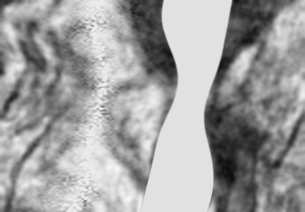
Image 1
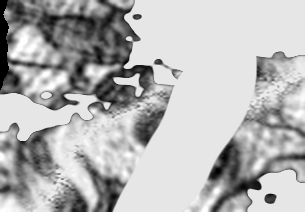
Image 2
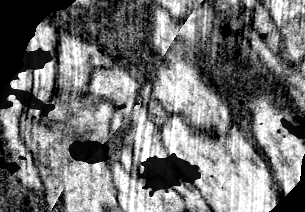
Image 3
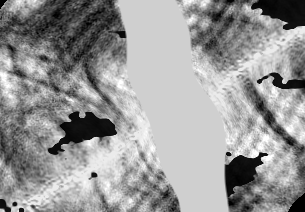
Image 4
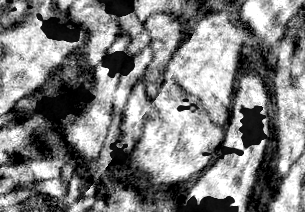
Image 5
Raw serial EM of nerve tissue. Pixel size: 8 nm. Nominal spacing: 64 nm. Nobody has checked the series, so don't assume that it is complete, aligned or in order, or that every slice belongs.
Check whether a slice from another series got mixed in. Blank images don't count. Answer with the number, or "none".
2

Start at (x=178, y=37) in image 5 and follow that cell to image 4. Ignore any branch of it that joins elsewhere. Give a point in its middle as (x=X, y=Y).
(x=77, y=81)

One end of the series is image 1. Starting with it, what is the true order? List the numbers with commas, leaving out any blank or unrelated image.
1, 3, 4, 5

